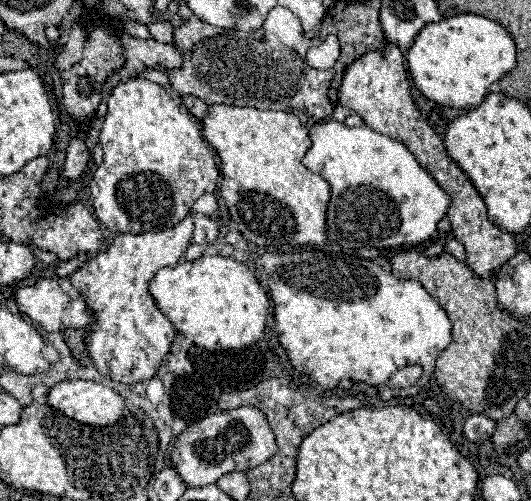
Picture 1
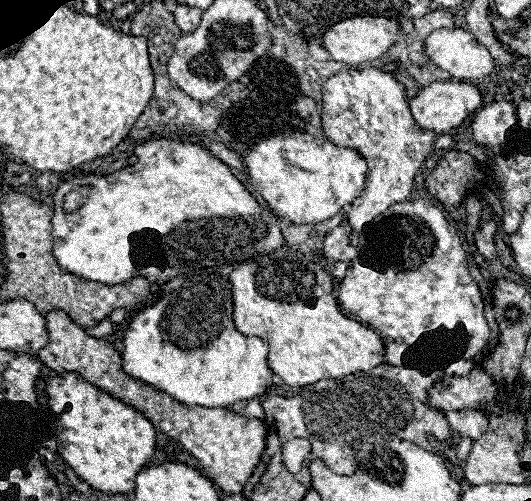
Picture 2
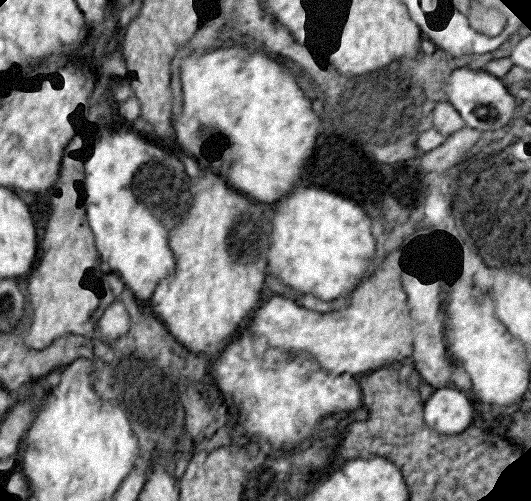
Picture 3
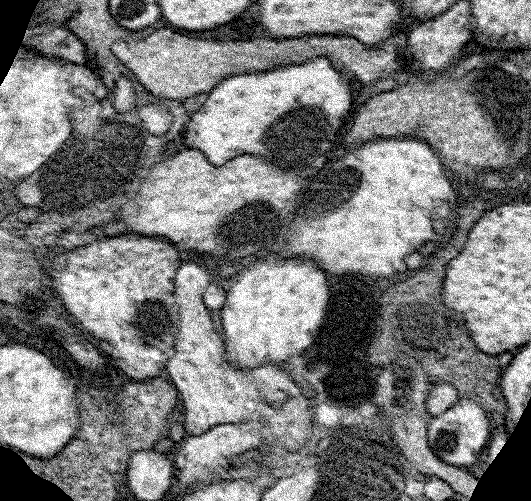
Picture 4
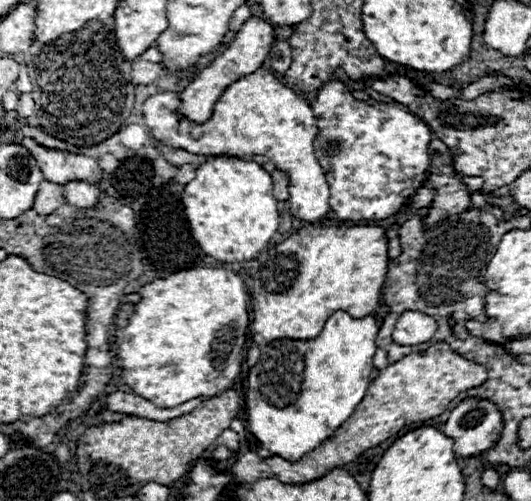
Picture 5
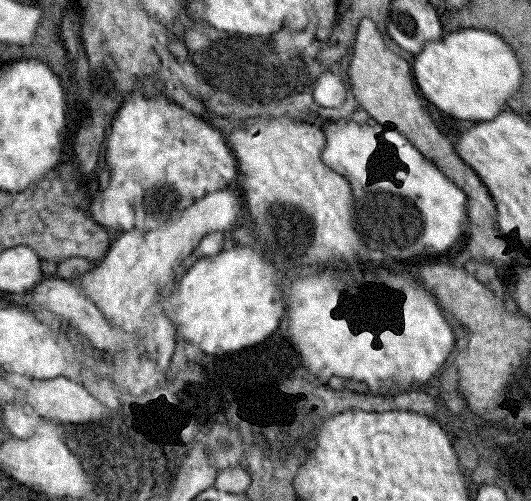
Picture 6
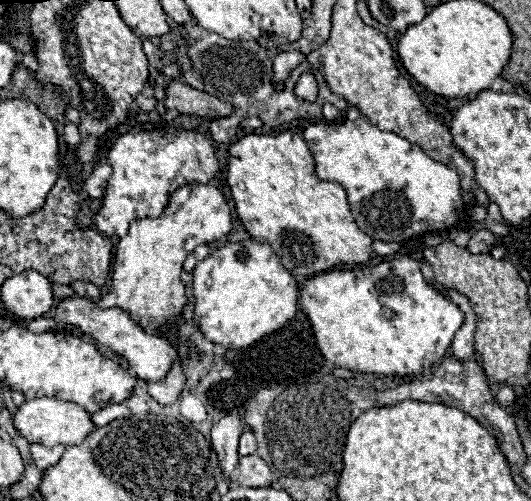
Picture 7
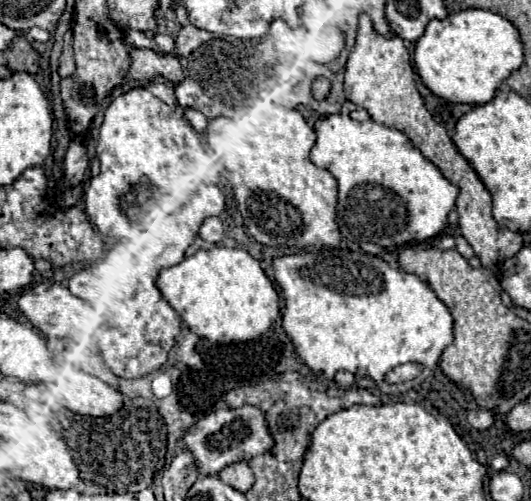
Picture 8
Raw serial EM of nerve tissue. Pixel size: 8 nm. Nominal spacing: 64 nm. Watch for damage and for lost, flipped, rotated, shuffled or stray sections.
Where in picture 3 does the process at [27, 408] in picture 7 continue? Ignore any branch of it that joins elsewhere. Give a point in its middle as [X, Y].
[527, 319]

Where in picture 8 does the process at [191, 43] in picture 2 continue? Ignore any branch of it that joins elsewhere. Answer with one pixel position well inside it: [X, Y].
[228, 436]

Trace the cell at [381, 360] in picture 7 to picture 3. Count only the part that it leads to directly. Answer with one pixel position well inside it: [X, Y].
[242, 115]

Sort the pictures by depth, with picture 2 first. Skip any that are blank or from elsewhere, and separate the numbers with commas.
2, 1, 8, 4, 6, 5, 3, 7

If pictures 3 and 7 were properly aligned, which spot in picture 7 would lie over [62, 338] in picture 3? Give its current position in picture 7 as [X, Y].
[326, 31]

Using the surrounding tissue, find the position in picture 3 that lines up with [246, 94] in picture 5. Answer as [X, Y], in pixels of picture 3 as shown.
[402, 333]

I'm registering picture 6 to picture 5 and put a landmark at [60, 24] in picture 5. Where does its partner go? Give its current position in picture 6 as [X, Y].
[76, 474]

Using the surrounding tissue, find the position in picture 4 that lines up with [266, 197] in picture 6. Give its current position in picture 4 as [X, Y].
[215, 232]

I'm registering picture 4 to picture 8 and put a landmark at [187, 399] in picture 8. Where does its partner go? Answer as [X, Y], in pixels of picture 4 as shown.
[349, 401]

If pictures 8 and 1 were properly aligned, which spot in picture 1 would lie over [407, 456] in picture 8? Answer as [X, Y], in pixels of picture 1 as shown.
[402, 462]

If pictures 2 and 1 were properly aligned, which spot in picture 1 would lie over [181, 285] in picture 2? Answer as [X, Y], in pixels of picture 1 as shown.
[363, 245]

